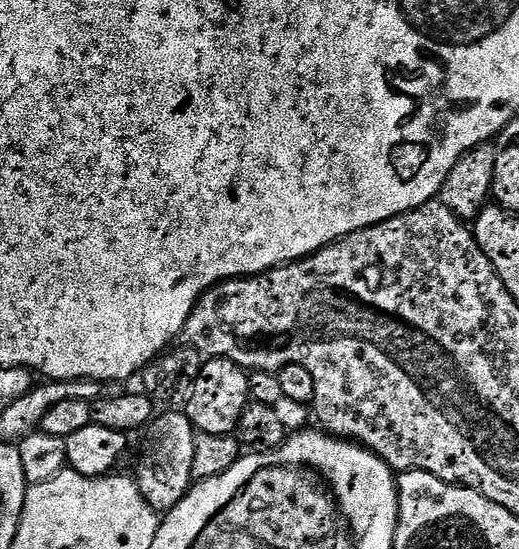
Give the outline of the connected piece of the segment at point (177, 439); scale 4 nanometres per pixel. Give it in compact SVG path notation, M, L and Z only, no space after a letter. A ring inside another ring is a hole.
M182 411L153 416L147 426L144 437L144 450L140 453L140 462L136 465L134 480L140 493L157 511L167 511L184 498L194 478L194 443L197 430L193 429L190 419Z

